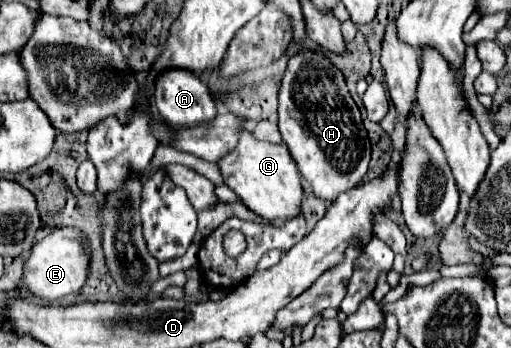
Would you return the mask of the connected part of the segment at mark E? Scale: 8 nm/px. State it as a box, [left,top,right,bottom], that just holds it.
[23,228,91,302]

